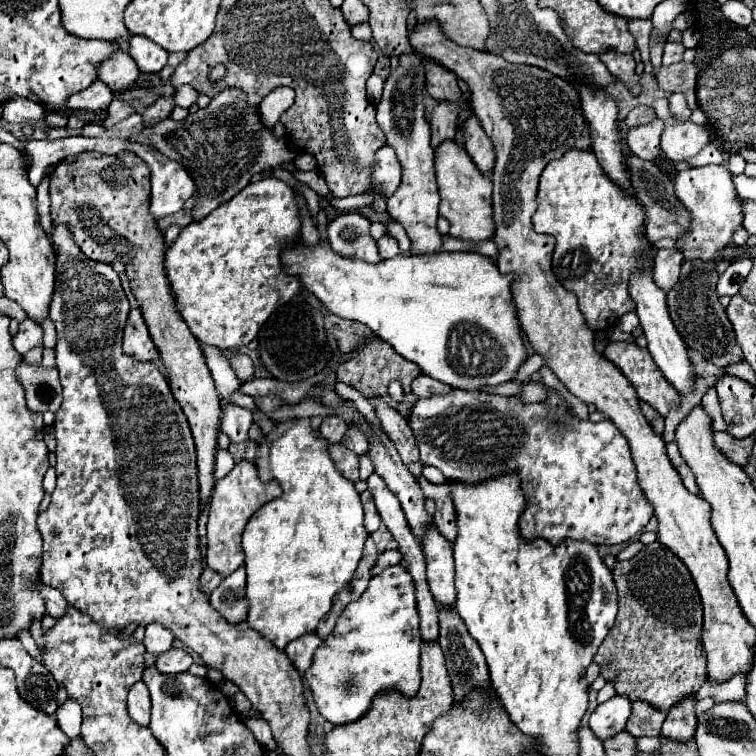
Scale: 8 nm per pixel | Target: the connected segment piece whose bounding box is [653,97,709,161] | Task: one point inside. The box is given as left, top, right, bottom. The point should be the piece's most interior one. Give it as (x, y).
(681, 140)

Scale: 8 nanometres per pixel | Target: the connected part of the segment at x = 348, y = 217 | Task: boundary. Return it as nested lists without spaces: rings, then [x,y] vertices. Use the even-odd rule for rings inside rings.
[[[343,213],[329,221],[327,235],[333,249],[345,257],[357,257],[369,263],[379,263],[375,239],[369,235],[369,221],[359,213]]]

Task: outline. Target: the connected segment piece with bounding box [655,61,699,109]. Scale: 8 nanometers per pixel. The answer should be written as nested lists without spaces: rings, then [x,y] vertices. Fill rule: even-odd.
[[[677,63],[671,67],[661,67],[657,71],[657,85],[659,89],[667,93],[685,93],[689,107],[699,109],[697,97],[695,97],[695,85],[697,85],[697,67],[693,63]]]

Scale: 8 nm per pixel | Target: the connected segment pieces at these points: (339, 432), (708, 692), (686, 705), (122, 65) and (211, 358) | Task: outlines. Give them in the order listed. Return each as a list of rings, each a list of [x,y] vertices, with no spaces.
[[[333,415],[333,417],[325,417],[325,419],[323,419],[319,431],[321,431],[321,435],[323,435],[329,443],[341,443],[341,439],[343,439],[343,435],[345,435],[347,429],[349,429],[349,427],[345,425],[345,421],[341,421],[341,417]]]
[[[735,675],[725,683],[711,683],[709,679],[697,691],[697,699],[713,697],[717,703],[721,701],[743,701],[745,699],[745,677]]]
[[[687,697],[681,703],[677,703],[669,713],[663,723],[661,737],[669,741],[679,741],[687,743],[693,739],[697,729],[697,715],[695,715],[695,699]]]
[[[125,51],[111,53],[105,61],[101,61],[97,71],[97,79],[109,85],[113,91],[129,89],[137,81],[137,75],[139,75],[139,69],[131,59],[131,55]]]
[[[201,345],[203,353],[207,357],[207,367],[211,369],[217,393],[221,395],[221,403],[225,403],[227,395],[235,389],[241,387],[243,381],[237,381],[237,375],[233,373],[233,367],[229,365],[229,361],[225,357],[221,357],[221,351],[217,347],[211,345]]]

